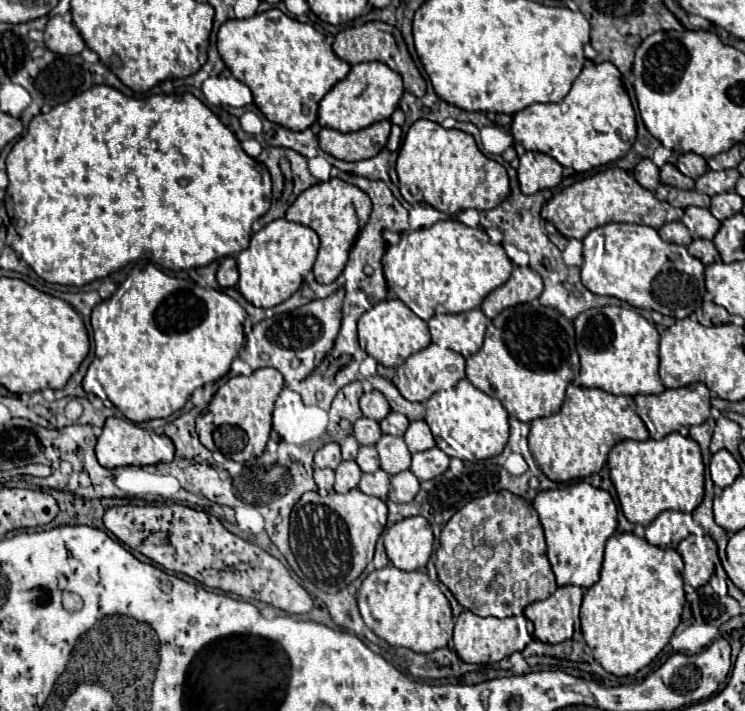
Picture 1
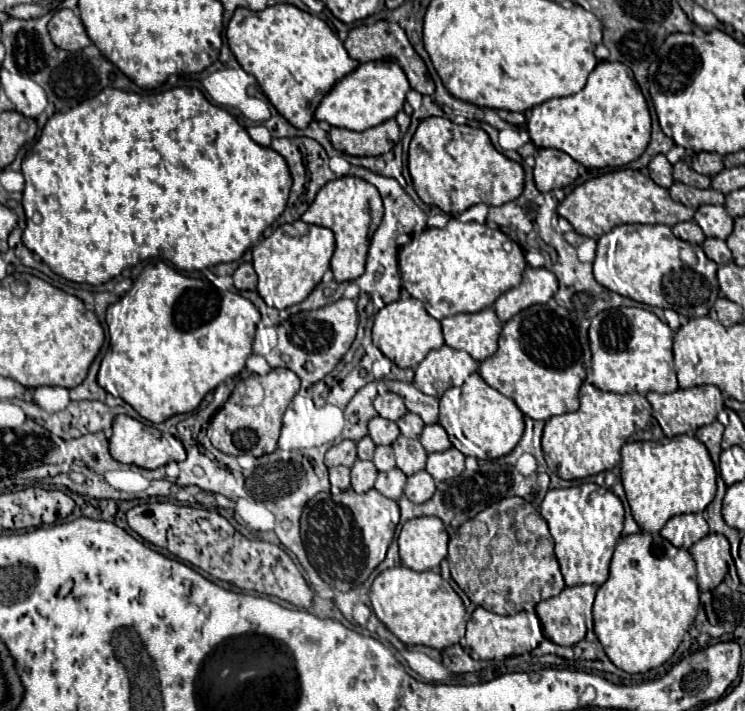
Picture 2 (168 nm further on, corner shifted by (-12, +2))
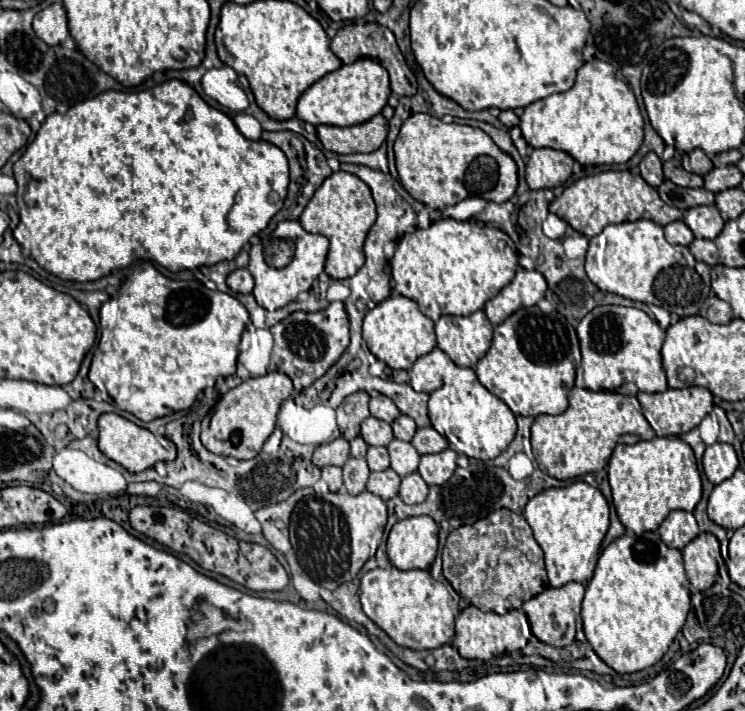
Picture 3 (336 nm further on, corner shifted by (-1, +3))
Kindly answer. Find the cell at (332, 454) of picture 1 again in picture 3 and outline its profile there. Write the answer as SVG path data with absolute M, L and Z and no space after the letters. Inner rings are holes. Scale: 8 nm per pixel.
M337 438L329 444L321 444L313 452L313 464L317 468L325 466L343 466L349 458L349 442L345 438Z

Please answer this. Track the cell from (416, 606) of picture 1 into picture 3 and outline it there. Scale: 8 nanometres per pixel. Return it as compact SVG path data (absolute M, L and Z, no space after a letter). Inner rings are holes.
M395 566L375 568L363 574L359 596L363 612L399 646L411 650L433 650L449 644L455 634L453 628L459 614L457 602L441 582L431 578L429 570L403 572Z

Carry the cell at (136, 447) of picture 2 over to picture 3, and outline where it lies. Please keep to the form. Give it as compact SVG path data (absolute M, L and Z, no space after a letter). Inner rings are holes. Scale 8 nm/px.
M101 414L98 418L98 439L97 444L99 450L115 460L117 464L121 464L123 468L127 468L129 472L143 472L147 468L151 468L155 462L173 461L177 456L177 449L173 442L167 438L153 436L149 430L129 422L127 418L119 416L119 414Z

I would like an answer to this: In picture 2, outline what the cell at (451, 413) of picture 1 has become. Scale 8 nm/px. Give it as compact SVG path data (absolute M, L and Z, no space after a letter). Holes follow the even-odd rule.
M472 373L462 387L452 387L440 397L440 425L446 429L452 445L464 455L498 459L518 445L524 433L524 415L512 399L486 385L478 373Z

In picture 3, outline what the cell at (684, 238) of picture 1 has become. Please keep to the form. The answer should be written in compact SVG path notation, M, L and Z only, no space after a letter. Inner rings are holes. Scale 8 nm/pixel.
M683 220L671 222L665 226L665 238L669 244L681 244L681 246L689 246L693 242L693 232L689 230L689 226Z

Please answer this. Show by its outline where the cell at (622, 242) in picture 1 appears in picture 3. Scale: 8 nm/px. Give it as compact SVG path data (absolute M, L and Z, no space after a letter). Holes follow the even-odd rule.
M651 220L609 224L589 240L585 272L597 288L635 302L655 304L679 316L693 316L711 294L709 266L695 260L687 246L673 246L663 236L663 226Z

